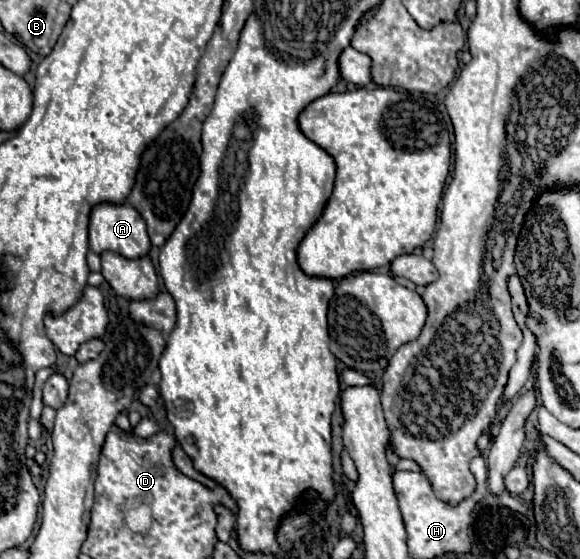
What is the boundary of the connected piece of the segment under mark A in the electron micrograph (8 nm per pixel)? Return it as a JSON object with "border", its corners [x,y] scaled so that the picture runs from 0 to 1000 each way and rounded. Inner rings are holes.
{"border":[[[171,365],[160,372],[157,379],[157,397],[153,397],[153,444],[164,454],[174,451],[202,451],[212,462],[233,465],[233,462],[247,462],[253,458],[260,433],[250,411],[250,394],[243,390],[243,383],[222,369],[222,365],[209,365],[209,369],[195,369],[195,365]]]}

